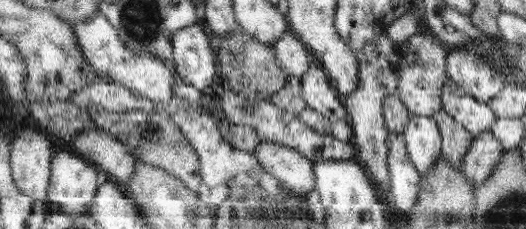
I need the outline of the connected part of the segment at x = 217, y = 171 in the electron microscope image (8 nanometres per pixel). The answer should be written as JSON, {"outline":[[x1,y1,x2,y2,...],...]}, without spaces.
{"outline":[[190,107,189,109,176,109,170,113,170,117,179,126,184,138,193,146,195,153,199,156,200,177,203,184,209,189,228,185,228,181,234,179,236,175,250,175,250,173,259,173,259,170,263,170,259,167,253,154,238,150,226,142,226,139,220,134,218,121,214,120,212,116,202,114,194,107]]}

